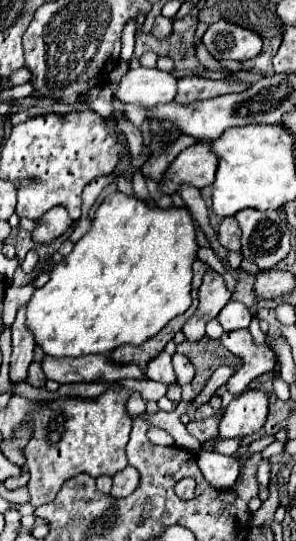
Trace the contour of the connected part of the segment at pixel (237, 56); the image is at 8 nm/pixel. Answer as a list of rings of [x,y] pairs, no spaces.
[[[219,20],[207,28],[203,36],[203,46],[215,60],[245,62],[261,52],[263,40],[259,34],[247,28]]]

